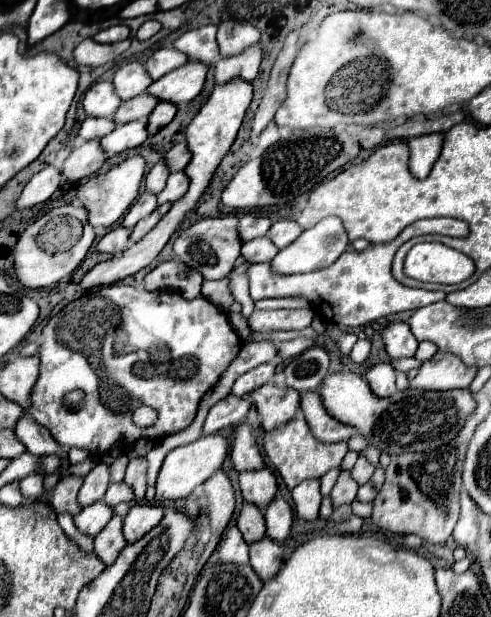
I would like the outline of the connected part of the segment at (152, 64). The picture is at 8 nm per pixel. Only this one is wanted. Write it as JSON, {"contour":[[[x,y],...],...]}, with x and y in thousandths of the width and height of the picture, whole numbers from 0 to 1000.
{"contour":[[[324,78],[295,104],[299,120],[312,130],[324,130],[328,123],[336,123],[348,113],[360,113],[365,107],[373,107],[381,100],[381,91],[373,91],[373,84],[352,81],[352,78]]]}

